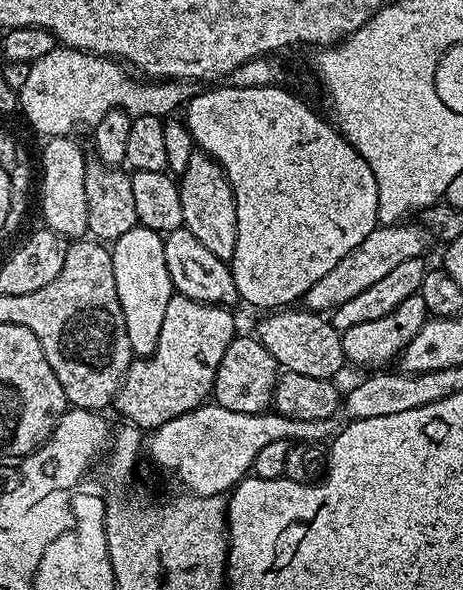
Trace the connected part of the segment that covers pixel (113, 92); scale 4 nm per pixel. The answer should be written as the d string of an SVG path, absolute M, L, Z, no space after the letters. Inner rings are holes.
M57 46L49 54L45 54L30 65L25 84L17 91L17 104L23 108L23 116L31 123L35 132L40 132L43 138L65 136L74 133L75 124L85 123L88 126L98 124L108 110L122 105L129 96L129 85L119 70L114 59L95 55L77 48Z

